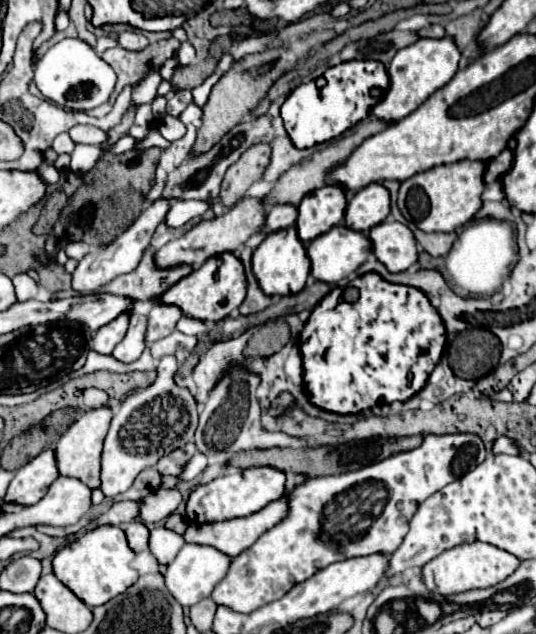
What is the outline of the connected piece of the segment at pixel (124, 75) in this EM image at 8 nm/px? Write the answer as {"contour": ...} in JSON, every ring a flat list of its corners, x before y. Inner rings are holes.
{"contour":[[169,37,169,39,161,39,157,43,151,43,141,51,127,51,119,45,113,47,113,49,107,49,103,53,103,59,115,69,117,85,115,85,115,91,111,93,109,101,105,105,99,105,99,107,91,109,89,115,93,115,93,117,107,115,113,107,117,91,121,91,125,85,131,85,131,83,139,81,143,77,143,73,147,75,151,69,159,69,167,59,173,57,173,53,179,47,181,47,181,41,177,41,175,37]]}

